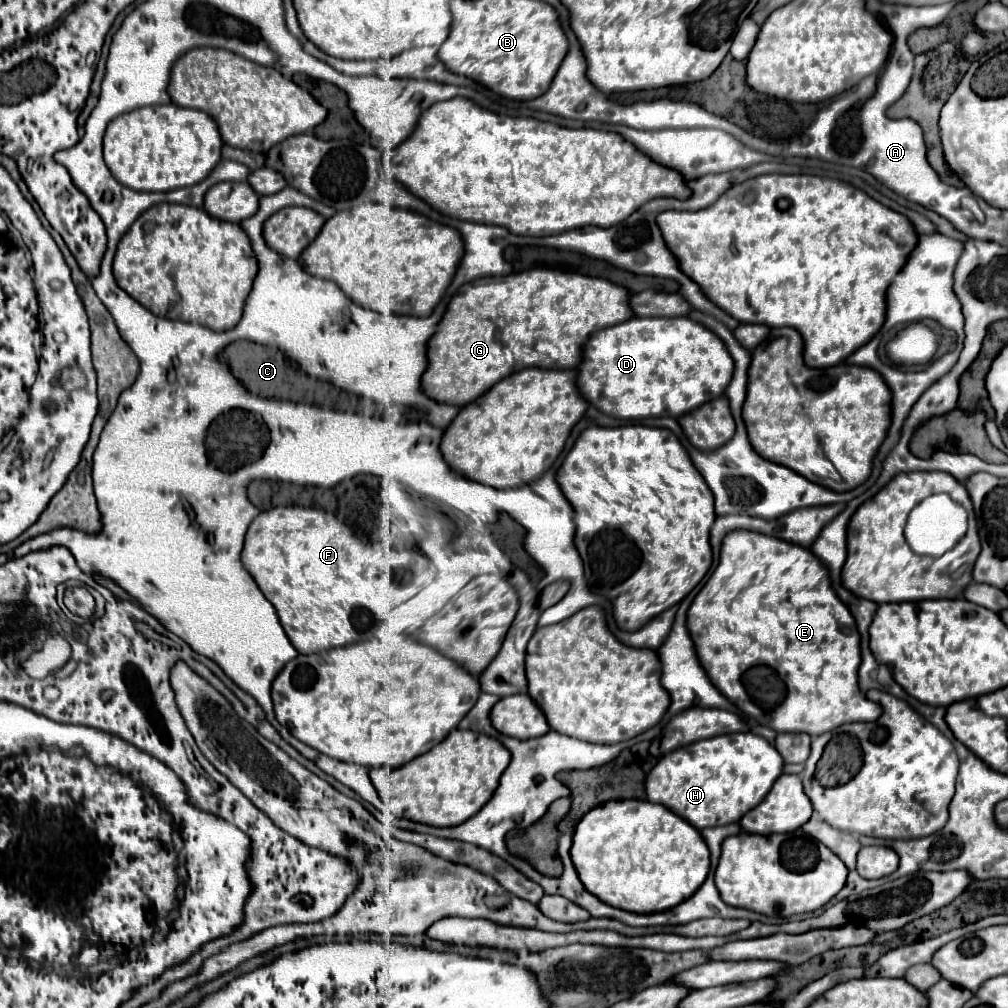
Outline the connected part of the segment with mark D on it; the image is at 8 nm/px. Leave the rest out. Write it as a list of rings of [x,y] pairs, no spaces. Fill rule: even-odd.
[[[631,318],[623,324],[603,328],[597,336],[591,336],[583,348],[583,362],[579,366],[577,386],[581,394],[601,412],[615,418],[641,420],[651,416],[679,418],[709,400],[723,396],[733,378],[733,358],[725,344],[703,324],[691,318]]]

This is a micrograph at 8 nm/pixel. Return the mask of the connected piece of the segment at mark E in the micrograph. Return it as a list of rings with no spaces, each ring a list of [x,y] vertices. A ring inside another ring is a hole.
[[[733,530],[725,536],[723,540],[723,548],[721,548],[721,560],[719,560],[719,566],[715,568],[715,572],[711,574],[711,578],[707,580],[707,584],[703,586],[703,590],[697,594],[697,598],[693,600],[689,612],[687,612],[687,628],[689,628],[689,634],[695,642],[695,650],[697,650],[697,656],[703,664],[703,668],[707,670],[711,682],[723,692],[723,696],[727,696],[729,702],[733,702],[745,716],[757,720],[759,724],[763,726],[769,726],[773,728],[775,732],[805,732],[809,734],[811,738],[815,736],[821,736],[825,732],[831,732],[833,728],[839,728],[841,724],[847,724],[847,722],[865,722],[865,720],[877,720],[882,714],[882,708],[879,704],[871,702],[865,698],[865,694],[861,694],[859,690],[859,684],[857,684],[857,668],[861,664],[861,648],[859,648],[859,632],[857,632],[857,624],[849,612],[849,608],[837,598],[833,586],[831,586],[831,578],[829,578],[829,572],[825,572],[825,566],[821,564],[821,560],[817,560],[817,556],[813,556],[813,552],[809,552],[809,548],[801,548],[797,544],[789,544],[787,540],[777,540],[775,536],[767,536],[767,534],[761,534],[761,532],[751,532],[751,530]],[[755,568],[763,568],[765,574],[761,576],[759,572],[755,572]],[[751,666],[769,666],[777,672],[779,680],[783,682],[781,684],[781,690],[777,690],[775,686],[775,694],[773,694],[773,702],[771,702],[771,708],[763,710],[759,704],[755,704],[751,700],[751,696],[747,694],[743,682],[741,682],[741,676],[743,672],[747,672]]]

